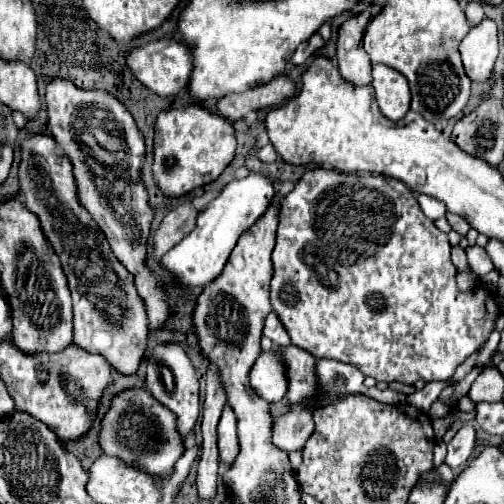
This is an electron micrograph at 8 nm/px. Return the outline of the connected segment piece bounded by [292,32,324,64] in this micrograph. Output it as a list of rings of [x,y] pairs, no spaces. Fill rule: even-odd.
[[[316,32],[314,36],[310,36],[310,40],[304,40],[298,48],[296,48],[296,52],[294,52],[294,56],[292,56],[292,64],[304,64],[318,48],[322,48],[324,46],[324,38]]]

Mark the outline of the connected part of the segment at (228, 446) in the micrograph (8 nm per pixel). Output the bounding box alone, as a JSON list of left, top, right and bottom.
[218,404,240,466]

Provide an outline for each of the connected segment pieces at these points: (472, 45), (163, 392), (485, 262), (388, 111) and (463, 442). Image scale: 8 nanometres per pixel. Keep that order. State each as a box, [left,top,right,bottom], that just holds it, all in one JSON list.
[[460,18,498,82],[146,342,200,438],[466,246,494,276],[372,64,410,120],[446,426,474,470]]

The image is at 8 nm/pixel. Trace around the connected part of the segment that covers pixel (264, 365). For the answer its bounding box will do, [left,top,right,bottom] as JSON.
[250,350,286,402]

